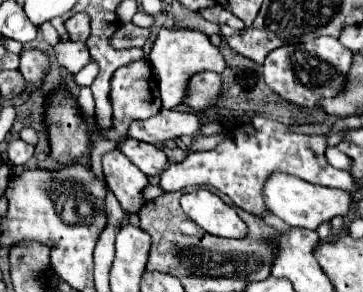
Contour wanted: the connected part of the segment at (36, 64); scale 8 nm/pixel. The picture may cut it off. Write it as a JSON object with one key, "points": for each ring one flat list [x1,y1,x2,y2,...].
{"points":[[27,50,21,54,21,66,19,66,19,72,23,74,25,80,33,82,33,84,39,84,43,74,47,72,49,68,49,58,39,52,39,50]]}

